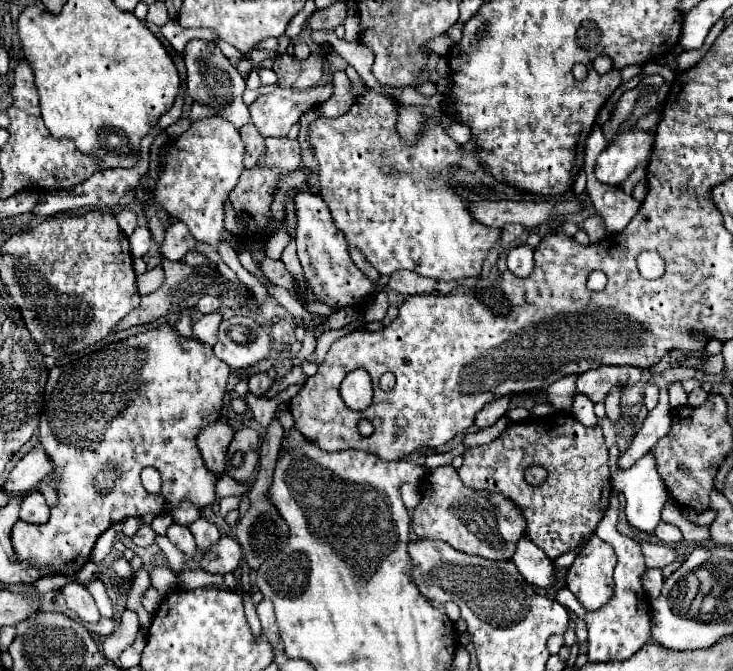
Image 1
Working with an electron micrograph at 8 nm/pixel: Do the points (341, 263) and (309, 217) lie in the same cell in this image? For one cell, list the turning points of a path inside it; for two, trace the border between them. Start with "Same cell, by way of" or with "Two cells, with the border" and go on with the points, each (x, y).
Same cell, by way of (336, 255)

